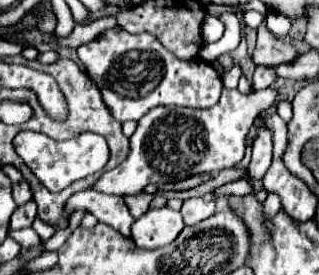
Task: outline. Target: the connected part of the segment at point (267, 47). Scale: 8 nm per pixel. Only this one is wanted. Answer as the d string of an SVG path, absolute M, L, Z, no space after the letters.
M262 23L258 29L258 45L256 51L252 55L256 65L282 65L282 63L292 63L300 53L296 51L296 47L286 45L276 41L270 31L266 29L266 25Z

